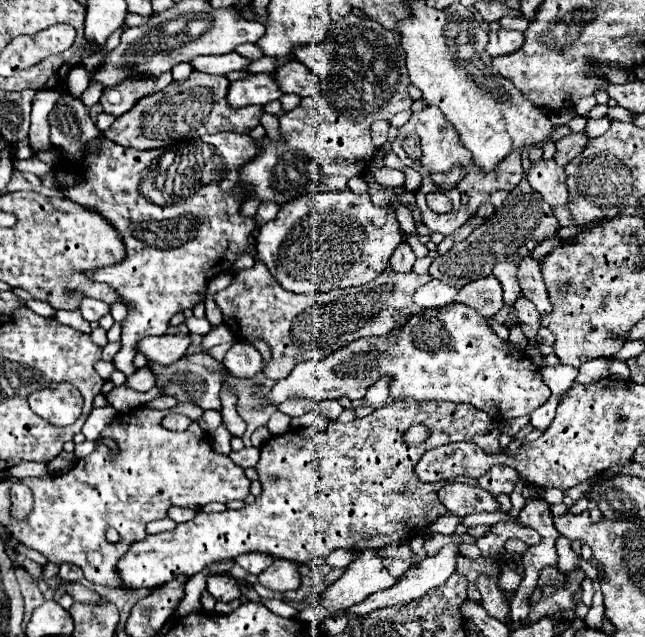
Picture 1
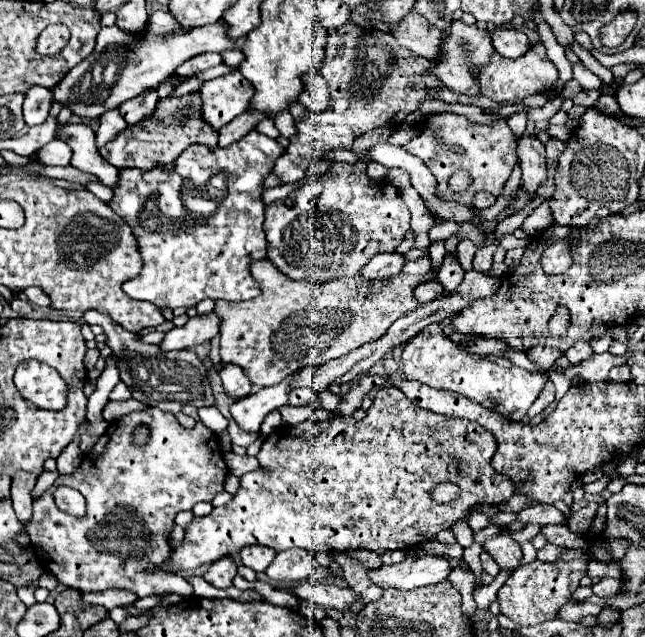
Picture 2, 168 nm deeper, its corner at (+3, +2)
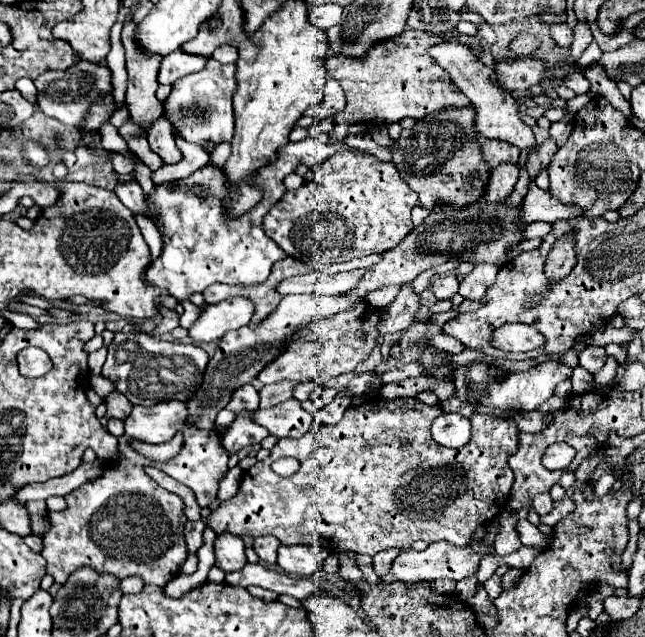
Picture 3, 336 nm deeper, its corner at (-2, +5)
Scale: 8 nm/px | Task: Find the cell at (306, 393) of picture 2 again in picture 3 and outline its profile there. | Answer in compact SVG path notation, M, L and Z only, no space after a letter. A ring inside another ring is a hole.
M294 398L280 403L272 409L256 409L252 415L258 425L270 431L270 435L282 437L300 437L314 424L313 416L306 412L301 403Z

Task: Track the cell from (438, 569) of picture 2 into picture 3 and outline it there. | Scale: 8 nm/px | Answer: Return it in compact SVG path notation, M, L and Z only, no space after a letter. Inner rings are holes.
M482 539L472 543L472 545L466 545L466 547L454 547L452 543L438 541L438 543L428 545L424 551L404 551L404 553L400 553L392 563L392 573L404 583L432 581L432 579L444 579L444 577L460 581L460 579L470 577L478 571L480 559L486 553L494 553L494 545L486 545Z

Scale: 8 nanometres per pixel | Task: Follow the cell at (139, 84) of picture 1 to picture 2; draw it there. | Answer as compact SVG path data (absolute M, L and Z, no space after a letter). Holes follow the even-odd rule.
M145 90L141 96L123 102L117 110L121 112L121 116L125 118L125 122L141 122L141 118L147 118L153 112L153 106L157 104L159 96L157 90Z

